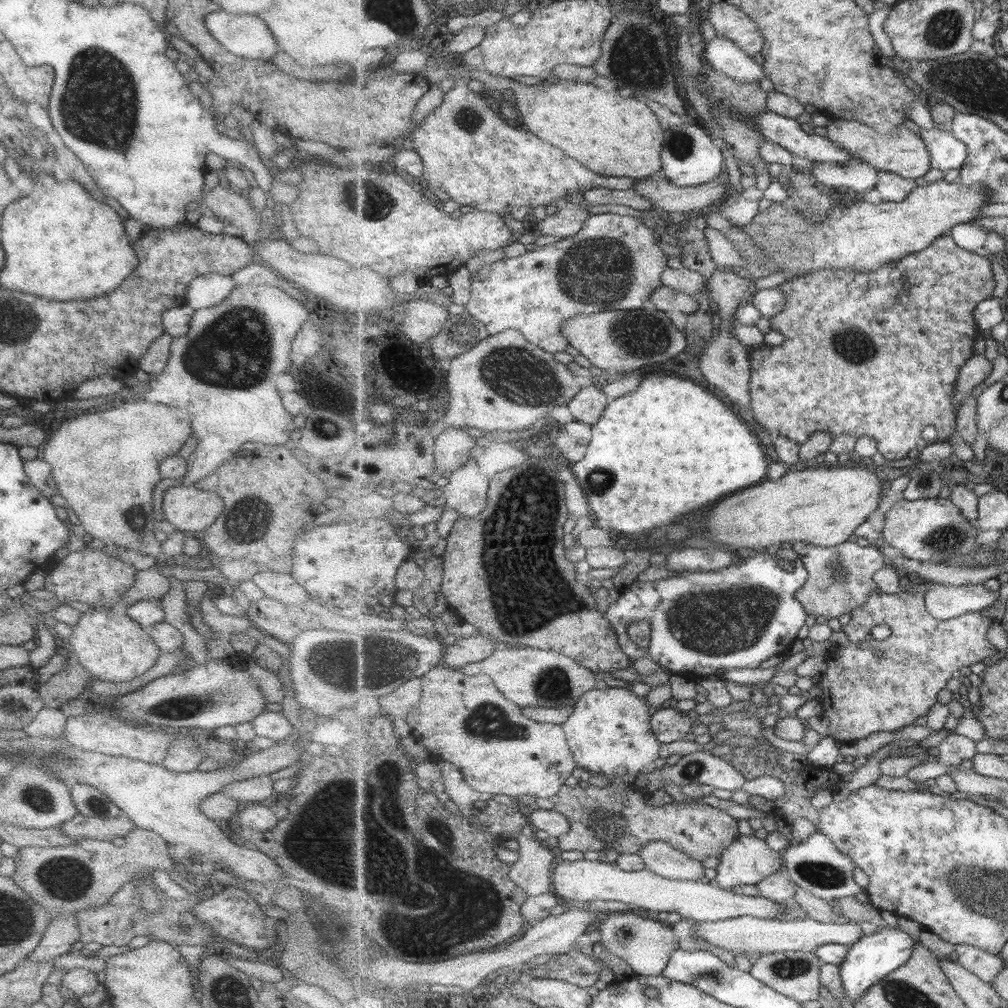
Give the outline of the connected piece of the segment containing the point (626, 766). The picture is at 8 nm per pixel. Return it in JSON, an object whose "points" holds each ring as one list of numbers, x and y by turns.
{"points":[[625,688,594,689,583,695,573,716,562,725,579,767,610,779,625,774,634,778,658,762,661,741,652,727,654,711,645,703,645,698]]}

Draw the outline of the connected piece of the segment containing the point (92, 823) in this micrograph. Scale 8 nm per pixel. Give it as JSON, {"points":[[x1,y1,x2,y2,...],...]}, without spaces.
{"points":[[75,813,75,816,71,820,66,820,57,827,71,841,92,839,111,842,113,838,124,837,136,826,126,815,120,816,119,818,99,819]]}

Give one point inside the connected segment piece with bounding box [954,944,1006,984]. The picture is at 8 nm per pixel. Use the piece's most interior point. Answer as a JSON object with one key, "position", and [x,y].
{"position":[986,966]}

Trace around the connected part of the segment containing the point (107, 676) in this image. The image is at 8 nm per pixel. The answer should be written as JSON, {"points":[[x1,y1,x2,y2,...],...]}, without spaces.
{"points":[[93,607,89,611,83,612,83,614,80,614,78,622,72,626,72,631,70,638,68,638,72,653,77,657,83,670,94,676,95,680,103,680,103,682,109,683,129,682,128,680,149,670,161,654,159,647,148,635,146,629,139,626,139,624,135,624,130,616,115,614,109,607]]}

